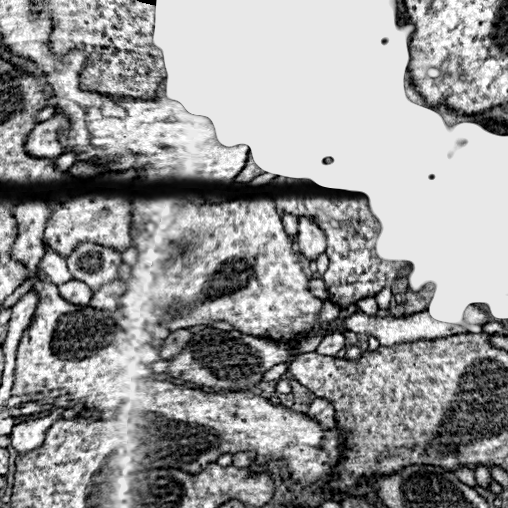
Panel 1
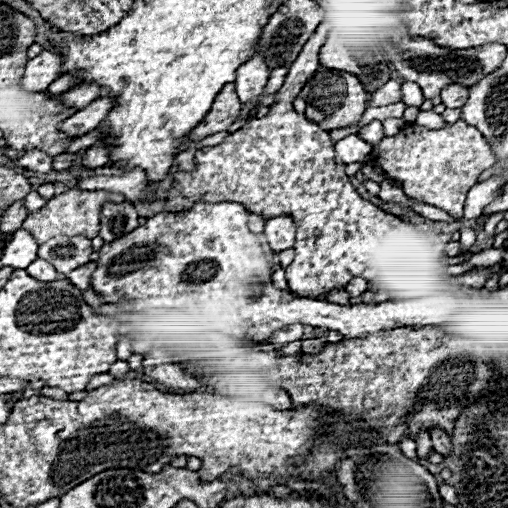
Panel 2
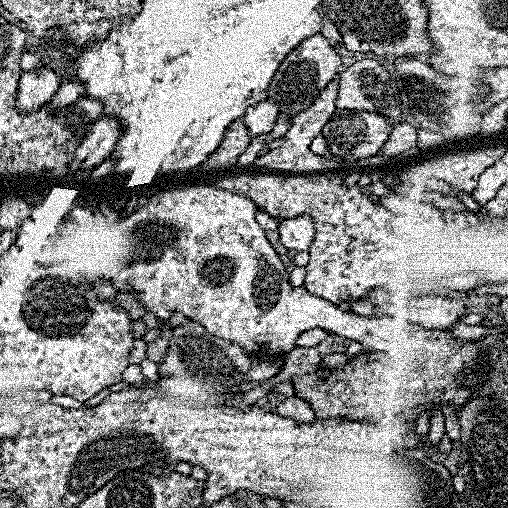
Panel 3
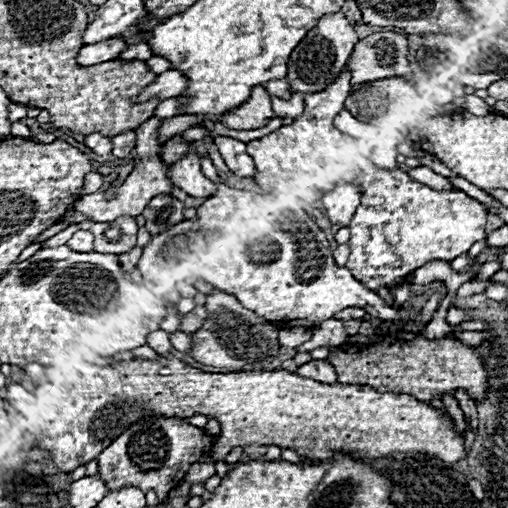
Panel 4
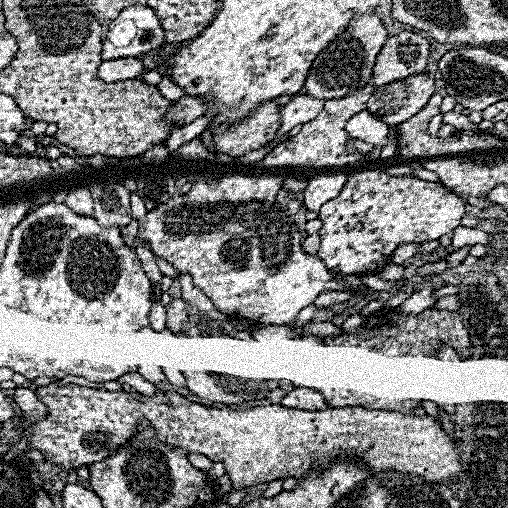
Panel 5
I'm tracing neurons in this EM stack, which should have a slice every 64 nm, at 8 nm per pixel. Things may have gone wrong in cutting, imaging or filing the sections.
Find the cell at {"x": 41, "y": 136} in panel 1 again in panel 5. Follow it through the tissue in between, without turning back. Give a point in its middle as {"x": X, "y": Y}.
{"x": 114, "y": 71}

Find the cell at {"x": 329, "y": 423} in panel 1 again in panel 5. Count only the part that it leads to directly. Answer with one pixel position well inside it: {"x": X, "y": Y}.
{"x": 309, "y": 399}

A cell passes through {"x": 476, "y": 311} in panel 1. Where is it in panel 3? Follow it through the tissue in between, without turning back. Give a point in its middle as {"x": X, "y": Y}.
{"x": 208, "y": 255}

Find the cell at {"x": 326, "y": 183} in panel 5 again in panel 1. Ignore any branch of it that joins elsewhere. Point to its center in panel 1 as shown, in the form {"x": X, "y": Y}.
{"x": 312, "y": 238}

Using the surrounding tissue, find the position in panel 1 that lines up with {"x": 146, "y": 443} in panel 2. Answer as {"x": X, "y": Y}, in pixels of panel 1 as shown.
{"x": 184, "y": 439}

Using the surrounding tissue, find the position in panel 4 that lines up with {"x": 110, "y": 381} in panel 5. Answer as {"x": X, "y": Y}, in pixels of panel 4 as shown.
{"x": 115, "y": 354}

